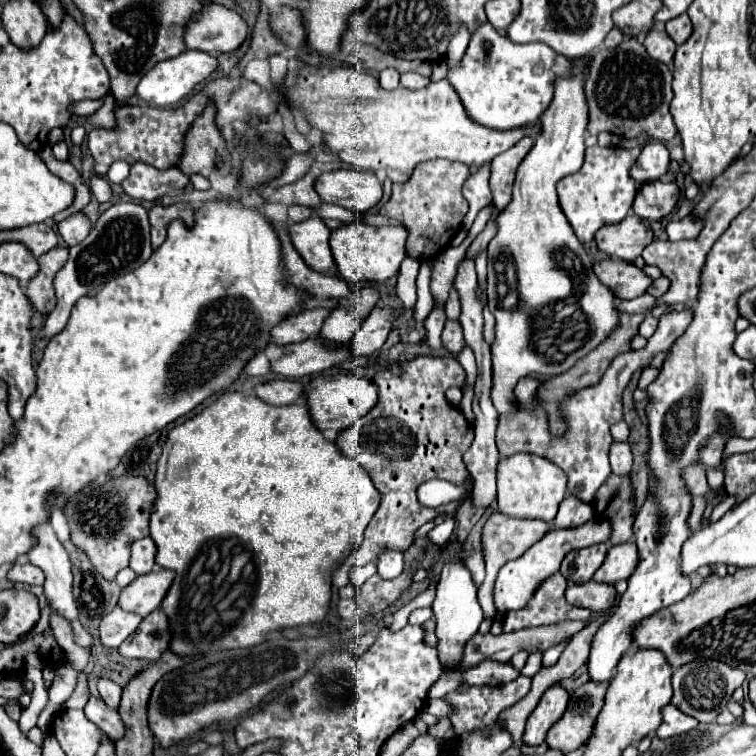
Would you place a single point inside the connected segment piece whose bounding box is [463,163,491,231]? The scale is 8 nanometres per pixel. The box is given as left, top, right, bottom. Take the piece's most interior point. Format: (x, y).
(476, 189)

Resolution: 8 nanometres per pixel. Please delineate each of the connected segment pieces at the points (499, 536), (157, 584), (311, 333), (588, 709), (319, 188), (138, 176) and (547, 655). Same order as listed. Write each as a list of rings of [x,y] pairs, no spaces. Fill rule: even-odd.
[[[493,513],[489,521],[485,523],[483,529],[483,553],[485,553],[485,563],[487,563],[487,577],[479,587],[479,603],[483,605],[483,617],[495,621],[497,609],[493,609],[493,583],[499,573],[499,569],[517,557],[521,557],[533,543],[537,543],[547,531],[551,529],[551,523],[539,521],[539,519],[515,519],[503,513]]]
[[[155,569],[147,575],[139,575],[121,591],[119,607],[147,617],[151,611],[159,609],[173,583],[173,577],[175,573],[171,569]]]
[[[313,309],[313,311],[303,311],[299,315],[287,317],[271,329],[269,343],[283,347],[289,343],[299,343],[299,341],[311,339],[321,331],[321,325],[327,315],[329,315],[329,309]]]
[[[587,681],[571,695],[567,711],[551,727],[547,735],[547,743],[551,749],[571,753],[583,747],[591,739],[595,719],[605,703],[607,687],[609,681],[603,685],[597,685],[595,681]]]
[[[337,169],[323,173],[315,181],[315,191],[325,203],[337,203],[357,215],[369,211],[381,201],[381,183],[371,171]]]
[[[137,161],[131,165],[131,175],[123,181],[123,191],[133,199],[155,201],[169,191],[183,189],[187,183],[189,177],[177,167],[161,171],[143,161]]]
[[[569,641],[559,643],[559,645],[551,647],[551,649],[547,649],[547,651],[543,653],[543,667],[551,667],[551,665],[555,665],[555,663],[557,663],[557,659],[559,659],[559,653],[565,649],[565,645],[567,645],[567,643],[569,643]]]

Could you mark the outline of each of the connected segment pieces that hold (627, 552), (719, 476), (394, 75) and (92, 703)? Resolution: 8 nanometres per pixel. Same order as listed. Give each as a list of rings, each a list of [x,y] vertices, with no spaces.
[[[633,541],[613,545],[607,553],[605,563],[593,575],[599,583],[617,583],[621,579],[629,579],[629,573],[637,567],[637,545]]]
[[[723,464],[718,469],[707,469],[706,476],[708,483],[713,488],[719,488],[724,483],[724,467]]]
[[[383,69],[379,73],[379,83],[385,89],[397,89],[399,87],[399,73],[395,69]]]
[[[99,697],[89,699],[89,703],[85,705],[85,715],[99,729],[103,729],[111,741],[119,741],[125,735],[125,725],[121,721],[121,715],[115,709],[109,709]]]

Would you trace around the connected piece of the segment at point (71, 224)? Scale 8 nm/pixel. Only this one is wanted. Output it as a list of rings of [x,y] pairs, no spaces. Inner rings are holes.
[[[73,213],[71,217],[63,219],[59,225],[57,225],[57,231],[59,235],[63,237],[63,241],[73,247],[73,245],[79,245],[91,231],[91,223],[89,219],[83,215],[83,213]]]

